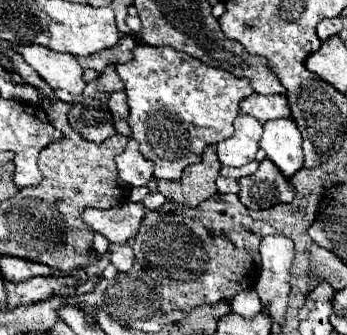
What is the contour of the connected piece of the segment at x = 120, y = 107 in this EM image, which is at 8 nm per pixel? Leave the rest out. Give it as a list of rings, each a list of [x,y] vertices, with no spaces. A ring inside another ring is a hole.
[[[120,90],[120,92],[114,92],[110,96],[110,102],[108,102],[112,114],[114,114],[114,122],[116,122],[116,132],[124,134],[124,136],[130,136],[130,128],[128,128],[128,102],[126,102],[126,92]]]

